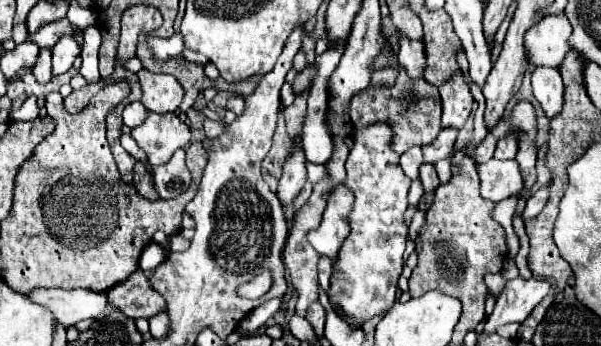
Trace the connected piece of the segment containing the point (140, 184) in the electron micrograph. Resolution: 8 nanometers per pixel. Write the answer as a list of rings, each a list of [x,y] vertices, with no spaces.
[[[142,163],[134,165],[134,177],[132,177],[130,185],[140,193],[140,197],[146,197],[150,201],[158,199],[158,193],[152,187],[152,177],[146,173],[146,167]]]

